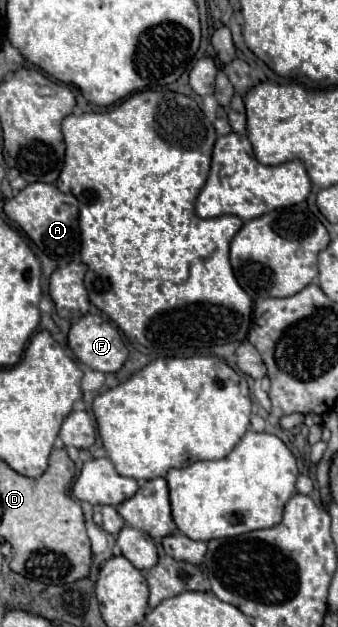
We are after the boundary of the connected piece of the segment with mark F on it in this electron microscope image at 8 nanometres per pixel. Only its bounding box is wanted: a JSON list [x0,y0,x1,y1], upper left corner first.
[68,315,128,373]

